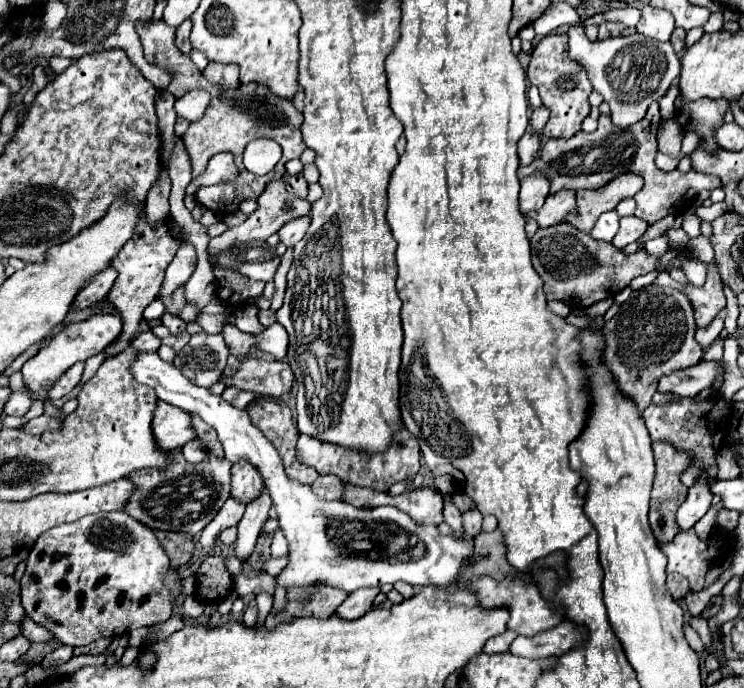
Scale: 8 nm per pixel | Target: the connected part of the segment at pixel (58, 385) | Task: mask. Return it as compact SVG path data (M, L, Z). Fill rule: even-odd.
M78 362L78 364L70 366L70 368L66 370L66 374L62 374L62 376L54 382L54 388L50 388L50 398L58 400L58 398L70 394L70 392L74 390L74 386L80 382L82 370L84 370L84 362Z

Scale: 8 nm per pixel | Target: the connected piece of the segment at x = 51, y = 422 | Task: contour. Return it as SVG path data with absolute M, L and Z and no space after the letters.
M38 416L34 420L28 420L20 430L26 432L26 434L42 434L46 430L56 430L62 426L62 420L60 418L52 418L52 416Z

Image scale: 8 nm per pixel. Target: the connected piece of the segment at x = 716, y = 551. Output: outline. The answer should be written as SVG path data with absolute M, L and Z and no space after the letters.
M692 528L680 532L670 544L662 546L662 552L668 558L666 572L678 572L686 576L694 592L702 590L708 566L722 554L722 542L722 538L702 542Z

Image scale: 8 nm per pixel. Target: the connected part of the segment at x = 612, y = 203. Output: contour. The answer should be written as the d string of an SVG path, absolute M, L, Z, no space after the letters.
M622 172L598 190L578 190L576 192L578 216L570 216L568 224L590 234L600 214L614 210L618 202L622 202L628 196L634 196L640 188L642 188L642 176L634 172Z

